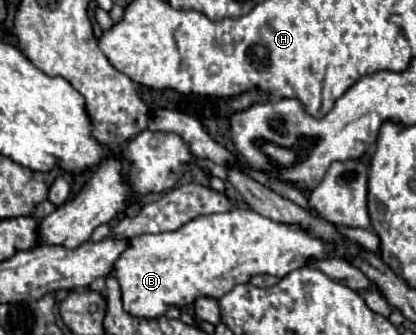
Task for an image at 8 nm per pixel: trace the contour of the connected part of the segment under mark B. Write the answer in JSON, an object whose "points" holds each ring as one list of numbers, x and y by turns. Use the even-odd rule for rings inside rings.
{"points":[[236,208,224,214,210,214,210,216,194,218,174,232,142,234,142,236,130,238,130,246,114,264,112,274,120,282,124,310,132,316,156,318,156,316,162,316,170,304,182,308,182,306,192,304,198,296,210,296,218,300,226,292,230,292,236,284,248,282,250,276,256,276,256,274,272,274,272,276,284,278,288,272,308,266,310,260,324,260,324,258,354,260,362,252,364,250,356,240,328,242,328,240,322,240,320,236,310,234,310,230,302,228,300,224,284,224,284,222,264,218,250,208]]}

